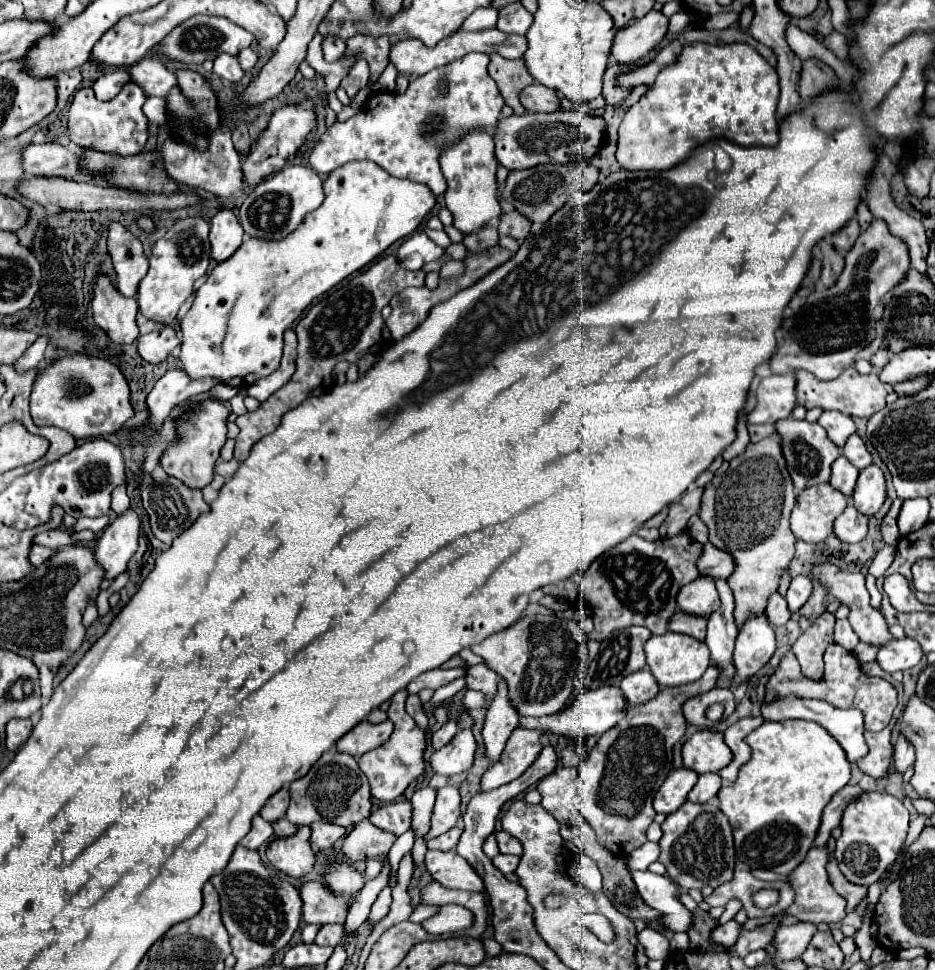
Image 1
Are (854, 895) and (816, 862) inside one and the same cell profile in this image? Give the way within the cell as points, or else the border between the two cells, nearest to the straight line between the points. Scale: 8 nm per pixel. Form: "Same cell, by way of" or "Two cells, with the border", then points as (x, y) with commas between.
Two cells, with the border (827, 845), (830, 853), (829, 864), (827, 865), (829, 879), (834, 890), (846, 899), (847, 913)

